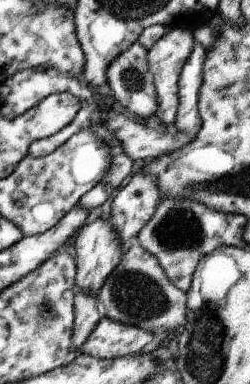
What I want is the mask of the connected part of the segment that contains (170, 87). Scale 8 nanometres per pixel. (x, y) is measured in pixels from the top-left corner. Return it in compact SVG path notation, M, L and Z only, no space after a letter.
M176 28L170 30L152 48L149 48L149 69L155 76L157 103L159 104L155 115L167 126L173 125L175 118L178 116L179 78L183 72L183 66L193 50L194 34L191 31Z

